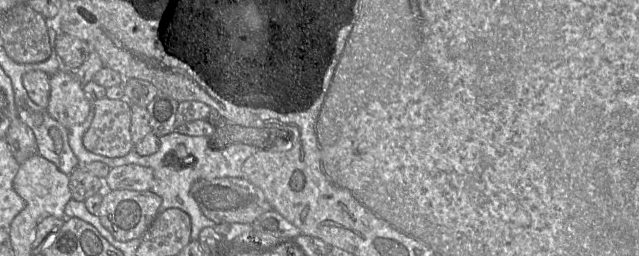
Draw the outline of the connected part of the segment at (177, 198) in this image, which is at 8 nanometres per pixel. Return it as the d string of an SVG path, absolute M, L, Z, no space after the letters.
M90 101L90 111L81 124L74 125L69 129L69 145L80 164L94 161L105 163L110 169L118 166L137 164L149 167L153 170L154 181L151 191L162 198L159 212L170 208L178 208L186 212L191 219L191 240L199 239L199 234L206 227L213 227L215 223L208 219L200 210L199 205L192 197L190 189L192 184L199 179L216 179L225 177L243 177L242 166L245 160L257 150L245 144L231 144L224 149L213 150L209 146L209 137L188 136L177 130L160 137L159 150L149 156L141 156L134 149L127 155L118 158L108 158L88 151L83 145L83 136L90 127L94 118L94 107Z

